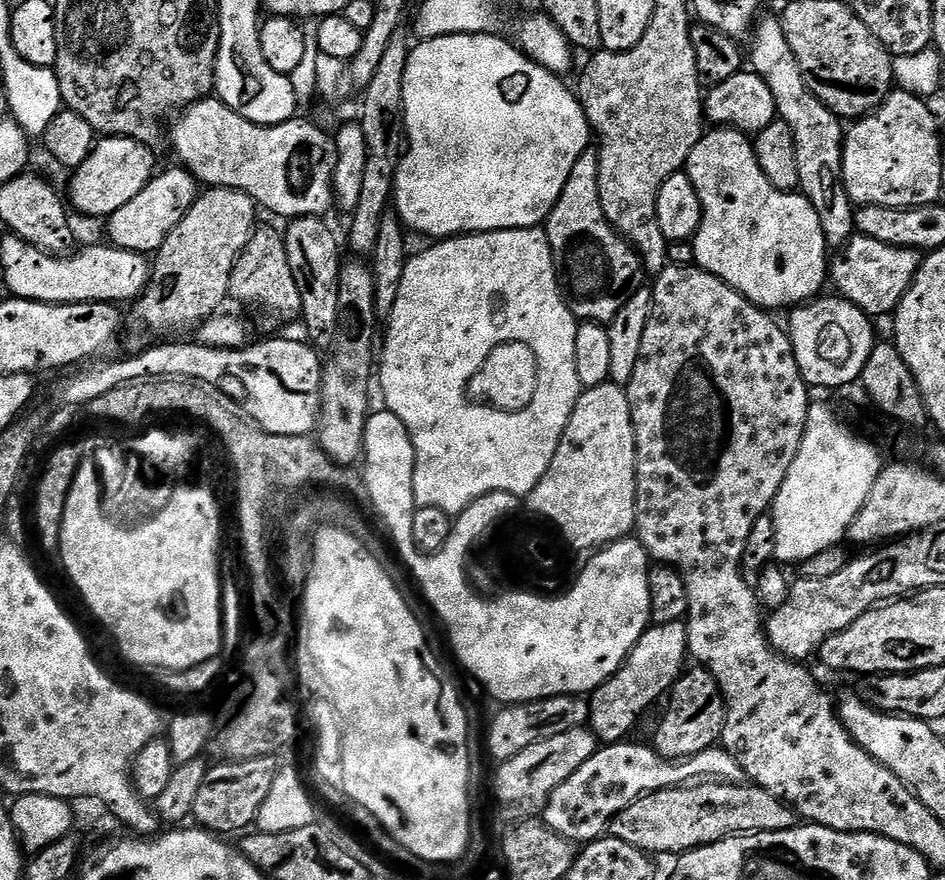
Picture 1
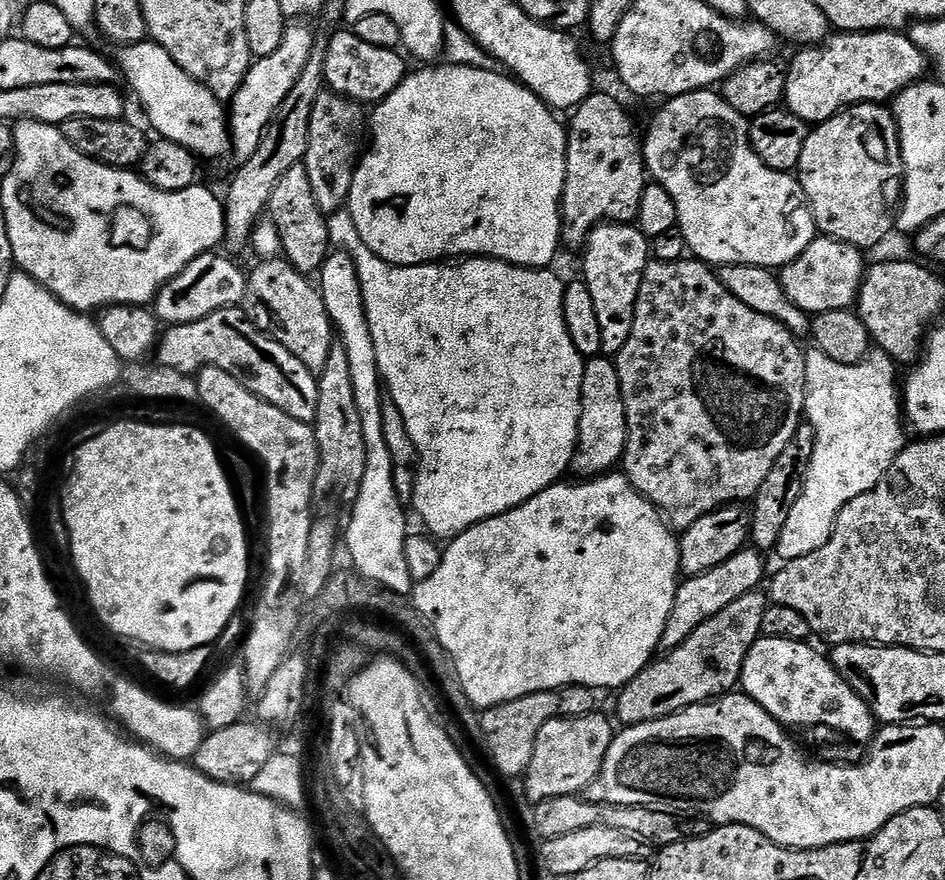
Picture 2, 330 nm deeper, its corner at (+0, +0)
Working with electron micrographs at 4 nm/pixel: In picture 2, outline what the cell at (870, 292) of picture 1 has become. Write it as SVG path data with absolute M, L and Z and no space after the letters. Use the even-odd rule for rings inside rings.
M817 238L794 258L785 268L779 269L780 285L786 290L786 298L798 306L798 310L817 316L830 310L851 309L860 294L866 263L861 249L831 238Z

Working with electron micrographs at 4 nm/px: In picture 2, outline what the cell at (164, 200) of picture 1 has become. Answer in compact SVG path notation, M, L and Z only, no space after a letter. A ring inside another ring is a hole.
M289 23L284 29L278 50L274 50L274 54L266 54L253 59L252 67L248 69L242 86L238 86L234 98L227 105L226 119L230 133L230 156L231 159L236 159L236 162L249 160L258 150L268 123L274 118L278 106L282 106L286 94L290 94L294 82L298 82L298 74L302 74L306 62L310 60L312 47L316 44L318 36L317 33L312 33L312 28L308 24L311 23Z

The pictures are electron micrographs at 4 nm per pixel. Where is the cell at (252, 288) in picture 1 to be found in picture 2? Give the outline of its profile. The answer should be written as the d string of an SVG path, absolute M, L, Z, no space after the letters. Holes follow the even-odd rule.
M264 258L259 263L260 265L253 272L249 271L246 276L248 289L244 292L242 301L244 315L261 332L267 332L272 336L274 342L286 346L286 350L290 350L290 354L294 354L294 358L298 358L298 362L302 362L313 374L320 373L326 366L326 358L330 356L334 343L334 329L326 314L326 306L320 297L319 287L284 258Z

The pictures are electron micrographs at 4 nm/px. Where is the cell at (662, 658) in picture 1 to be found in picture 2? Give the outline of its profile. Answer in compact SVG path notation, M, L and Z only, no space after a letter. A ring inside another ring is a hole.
M741 550L738 554L726 558L722 566L714 566L714 570L706 570L697 576L687 577L677 587L676 601L664 627L663 647L665 649L677 648L691 632L698 630L698 626L702 626L702 622L714 618L718 610L742 598L742 594L757 591L761 587L760 579L764 576L763 559L765 560L765 557L759 551Z

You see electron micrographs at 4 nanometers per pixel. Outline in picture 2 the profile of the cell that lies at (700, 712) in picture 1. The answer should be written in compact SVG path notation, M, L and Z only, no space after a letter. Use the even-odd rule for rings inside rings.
M763 591L747 592L742 594L734 602L730 602L714 618L702 622L698 630L694 630L687 636L677 648L669 648L659 658L653 659L641 672L635 676L629 684L625 684L619 689L616 700L615 719L621 725L645 724L651 720L661 720L667 716L673 716L675 712L680 712L684 708L689 708L695 704L706 704L709 700L717 699L725 694L731 693L739 685L740 671L746 660L746 654L750 646L760 639L762 630L762 614L766 614L770 600Z

